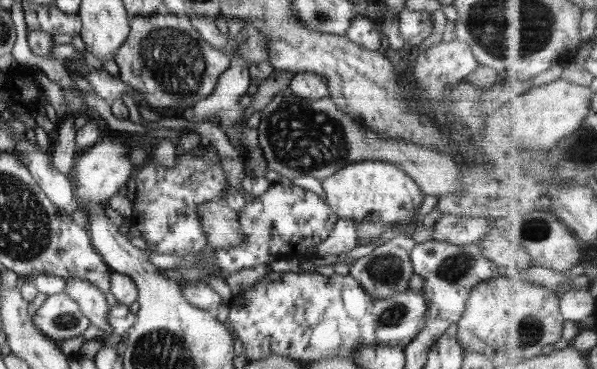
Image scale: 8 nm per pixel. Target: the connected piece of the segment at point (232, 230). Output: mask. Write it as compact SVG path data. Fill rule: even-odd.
M205 202L197 211L208 246L216 249L230 248L246 241L238 212L224 202Z

